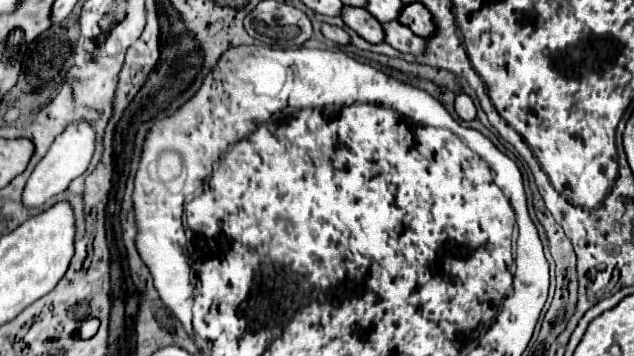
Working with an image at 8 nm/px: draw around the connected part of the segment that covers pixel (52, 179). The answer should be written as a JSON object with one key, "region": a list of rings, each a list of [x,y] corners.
{"region":[[[87,123],[81,125],[69,125],[51,145],[51,149],[47,151],[47,155],[37,163],[37,167],[33,169],[31,177],[27,179],[27,185],[23,189],[21,195],[21,205],[25,207],[41,207],[49,197],[55,197],[59,193],[63,193],[69,183],[79,177],[81,173],[85,173],[85,169],[89,167],[89,161],[93,157],[93,145],[95,145],[95,135],[93,129]]]}

